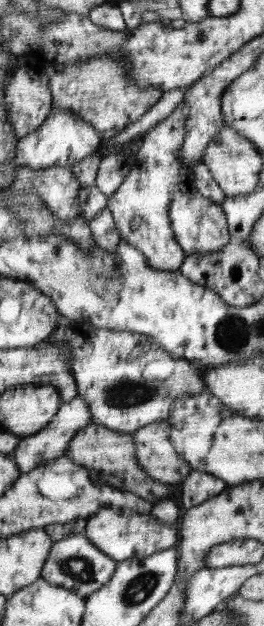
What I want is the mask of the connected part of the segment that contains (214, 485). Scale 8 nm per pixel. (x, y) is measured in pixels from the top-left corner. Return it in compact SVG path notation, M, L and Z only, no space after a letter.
M193 469L181 483L182 494L179 505L183 510L190 510L198 504L205 503L206 500L224 491L228 485L217 476Z

